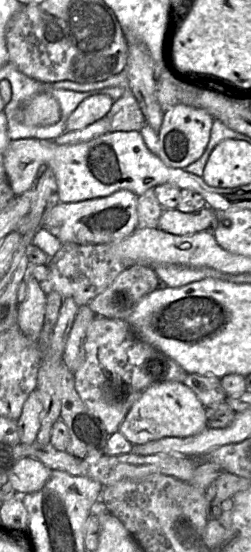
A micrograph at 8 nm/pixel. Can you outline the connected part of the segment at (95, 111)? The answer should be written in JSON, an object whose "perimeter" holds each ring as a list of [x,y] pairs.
{"perimeter":[[[97,94],[83,100],[66,121],[66,131],[78,131],[105,117],[112,108],[114,100]]]}

